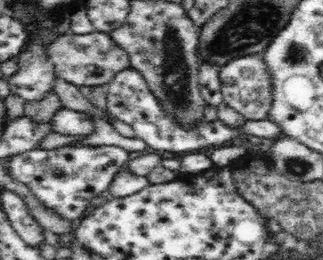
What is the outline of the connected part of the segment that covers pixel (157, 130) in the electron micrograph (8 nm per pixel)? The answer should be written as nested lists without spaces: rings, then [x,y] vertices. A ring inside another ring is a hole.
[[[133,67],[127,70],[121,70],[119,74],[113,76],[110,80],[109,92],[106,94],[108,114],[113,116],[115,120],[120,120],[128,124],[135,131],[135,136],[144,140],[148,146],[167,152],[197,152],[201,148],[220,148],[225,142],[241,136],[241,134],[253,134],[263,138],[277,139],[284,136],[281,126],[275,125],[272,121],[246,120],[240,127],[229,126],[221,120],[215,122],[205,122],[201,119],[195,126],[189,126],[185,129],[165,108],[159,103],[158,98],[153,95],[149,89],[148,82]]]

